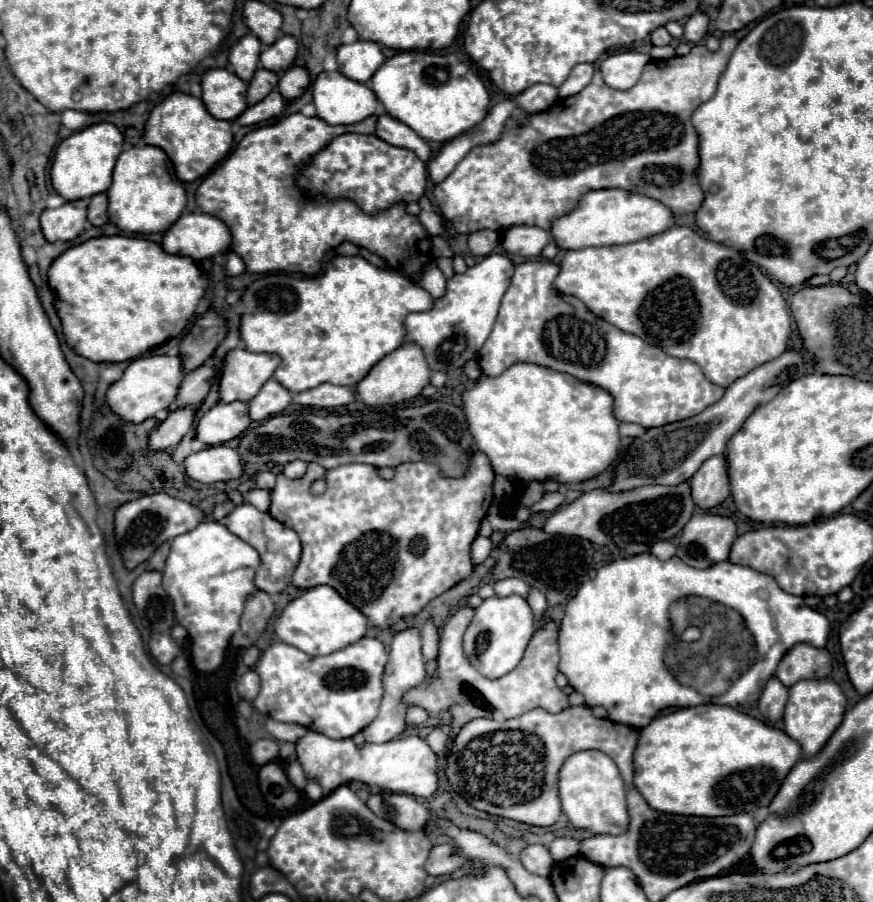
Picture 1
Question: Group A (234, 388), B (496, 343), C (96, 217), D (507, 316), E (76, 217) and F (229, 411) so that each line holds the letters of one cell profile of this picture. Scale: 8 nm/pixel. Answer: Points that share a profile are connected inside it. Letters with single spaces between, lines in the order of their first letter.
A
B D
C
E
F

